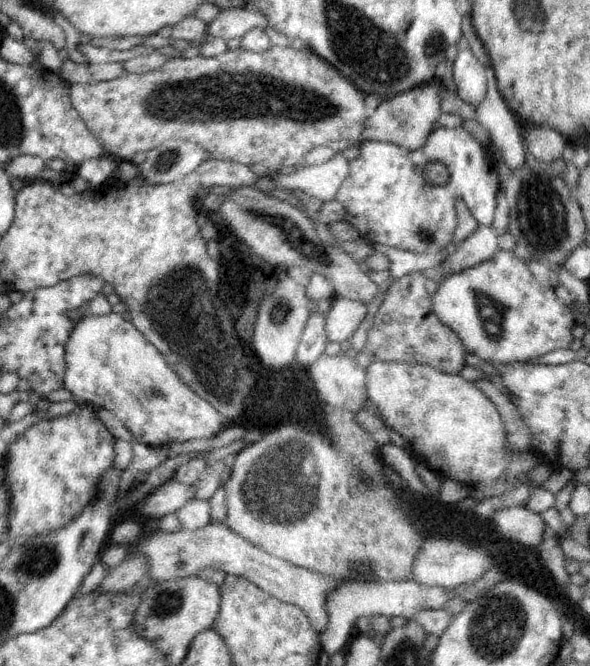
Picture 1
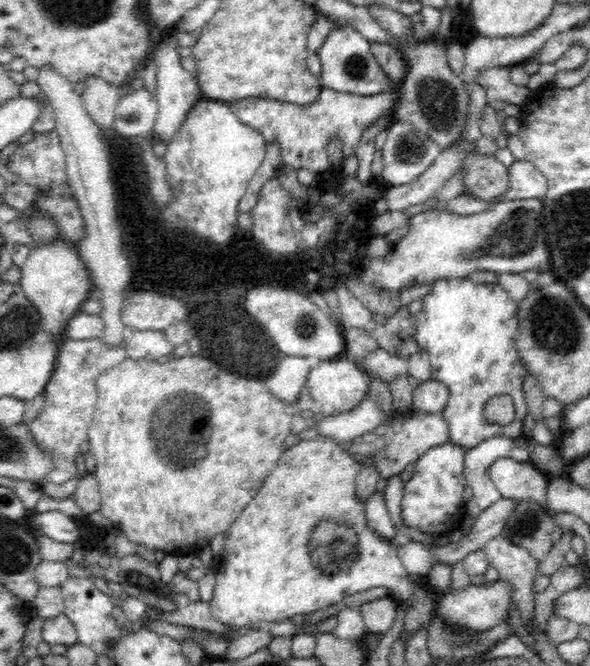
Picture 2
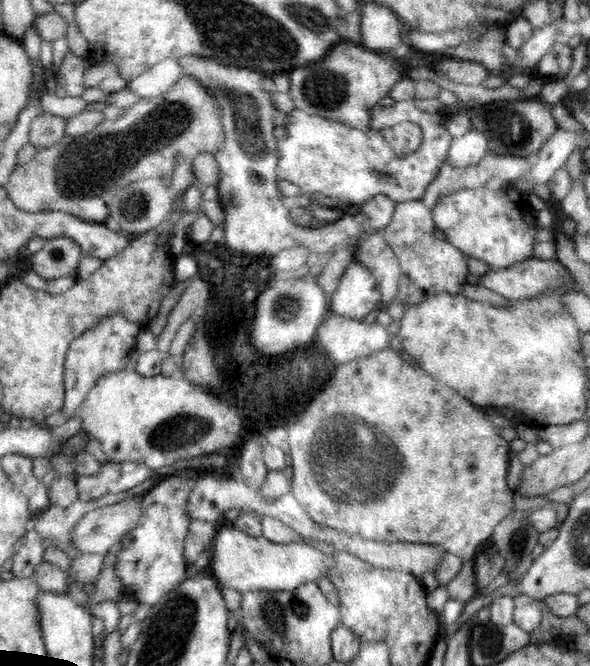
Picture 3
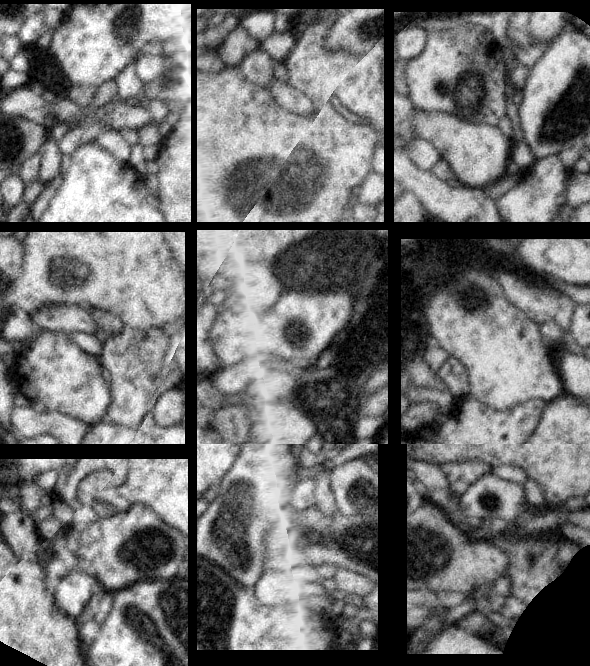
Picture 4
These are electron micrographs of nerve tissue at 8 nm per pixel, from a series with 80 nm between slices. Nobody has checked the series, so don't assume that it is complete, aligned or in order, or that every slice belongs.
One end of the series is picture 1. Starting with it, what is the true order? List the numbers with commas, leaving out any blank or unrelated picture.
1, 3, 4, 2

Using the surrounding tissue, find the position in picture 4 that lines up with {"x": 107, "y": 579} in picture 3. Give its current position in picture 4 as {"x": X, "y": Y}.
{"x": 584, "y": 205}

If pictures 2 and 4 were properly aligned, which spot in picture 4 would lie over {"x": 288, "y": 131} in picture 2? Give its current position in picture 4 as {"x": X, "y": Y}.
{"x": 478, "y": 440}

